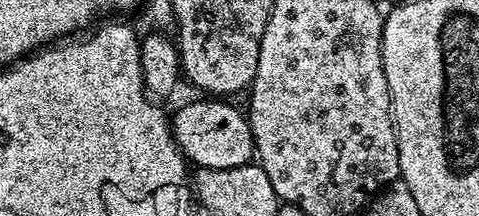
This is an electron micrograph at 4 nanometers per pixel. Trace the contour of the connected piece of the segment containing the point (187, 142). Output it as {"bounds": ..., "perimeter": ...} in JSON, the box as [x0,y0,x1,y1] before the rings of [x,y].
{"bounds":[172,96,256,170],"perimeter":[[[214,96],[199,99],[199,102],[184,103],[172,114],[174,139],[178,141],[187,163],[204,170],[251,165],[255,161],[256,151],[249,117],[230,103],[233,101],[219,100]]]}

